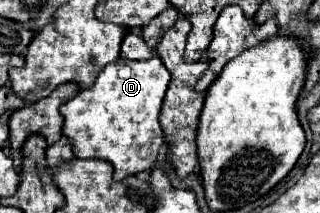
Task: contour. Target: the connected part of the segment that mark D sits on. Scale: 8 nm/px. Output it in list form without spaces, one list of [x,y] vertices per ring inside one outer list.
[[[158,55],[146,61],[114,61],[98,75],[96,83],[90,89],[80,91],[74,99],[60,107],[64,117],[62,135],[70,141],[70,147],[78,159],[104,159],[114,165],[114,179],[122,181],[128,175],[150,169],[164,145],[164,133],[158,123],[158,113],[164,101],[164,93],[170,83],[170,73],[164,69],[164,63]]]

